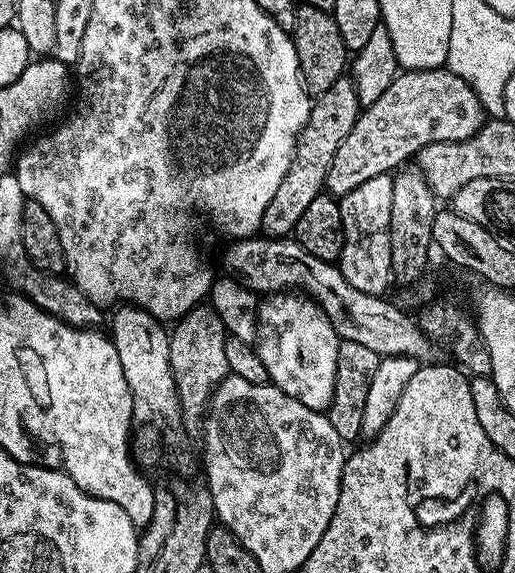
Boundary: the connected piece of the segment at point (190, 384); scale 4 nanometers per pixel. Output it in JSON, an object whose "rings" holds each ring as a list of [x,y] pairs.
{"rings":[[[207,304],[193,307],[174,326],[169,337],[170,361],[180,402],[182,429],[186,433],[198,433],[213,390],[230,373],[226,354],[229,333],[218,314]]]}

